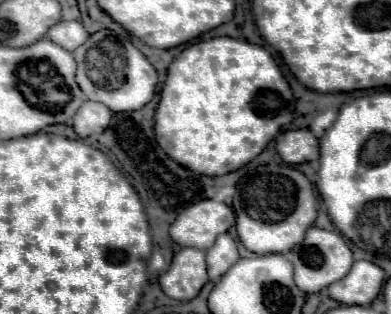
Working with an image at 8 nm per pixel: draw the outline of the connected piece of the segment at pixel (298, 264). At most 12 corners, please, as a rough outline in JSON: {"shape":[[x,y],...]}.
{"shape":[[314,225],[286,253],[294,281],[318,293],[354,265],[340,233]]}

